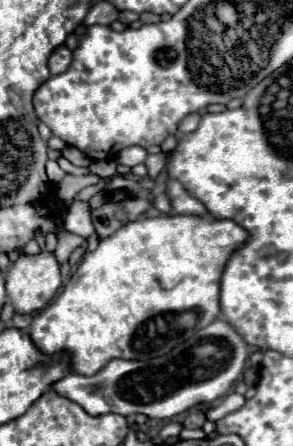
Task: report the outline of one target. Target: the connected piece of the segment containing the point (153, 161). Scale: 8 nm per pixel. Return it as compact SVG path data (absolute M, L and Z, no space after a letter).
M158 153L158 155L148 155L148 159L146 159L146 169L148 169L148 175L152 177L152 179L156 179L158 175L160 175L160 171L164 169L164 165L166 165L166 155L162 155L162 153Z

